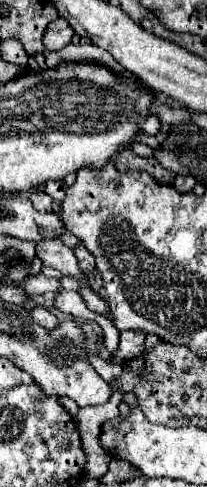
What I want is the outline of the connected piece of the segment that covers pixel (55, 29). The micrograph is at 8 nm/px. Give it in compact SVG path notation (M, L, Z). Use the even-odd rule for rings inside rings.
M56 18L48 30L44 32L44 48L46 50L62 50L64 46L70 44L74 30L68 26L68 22L64 22L64 18Z

